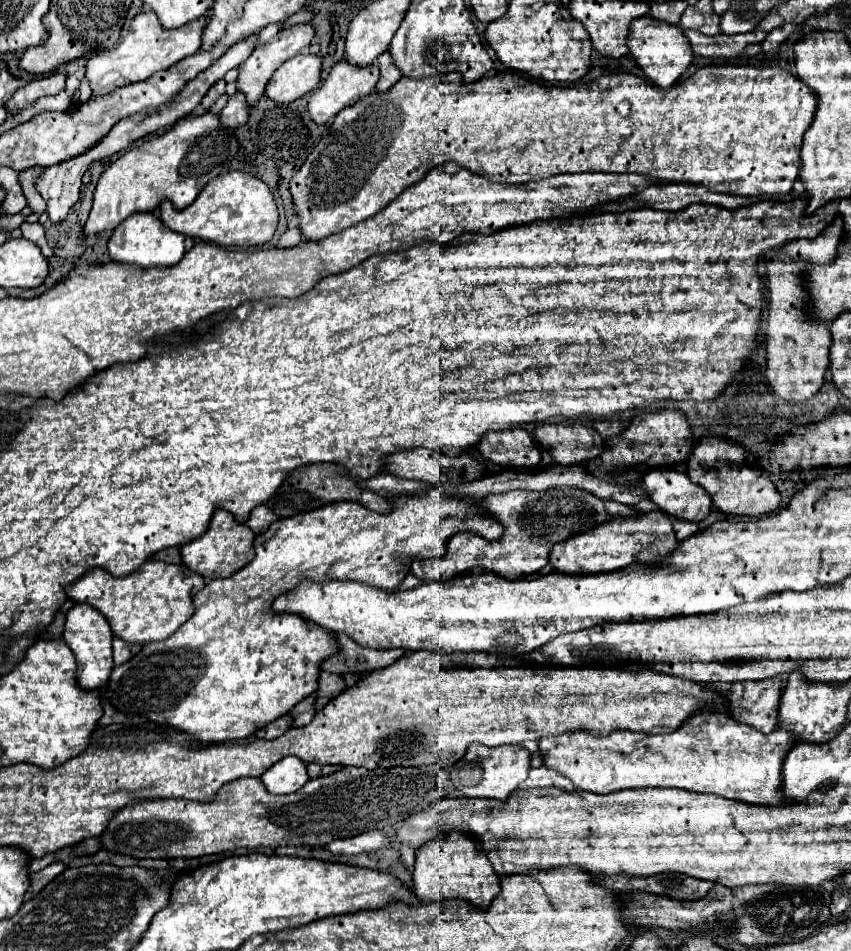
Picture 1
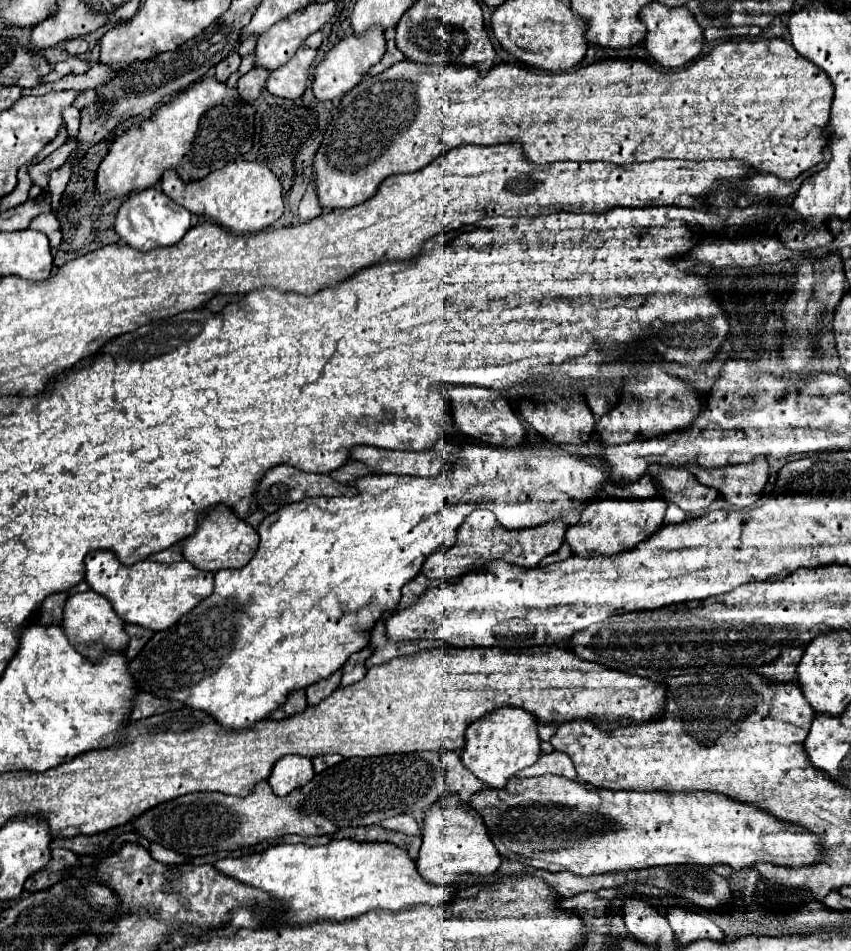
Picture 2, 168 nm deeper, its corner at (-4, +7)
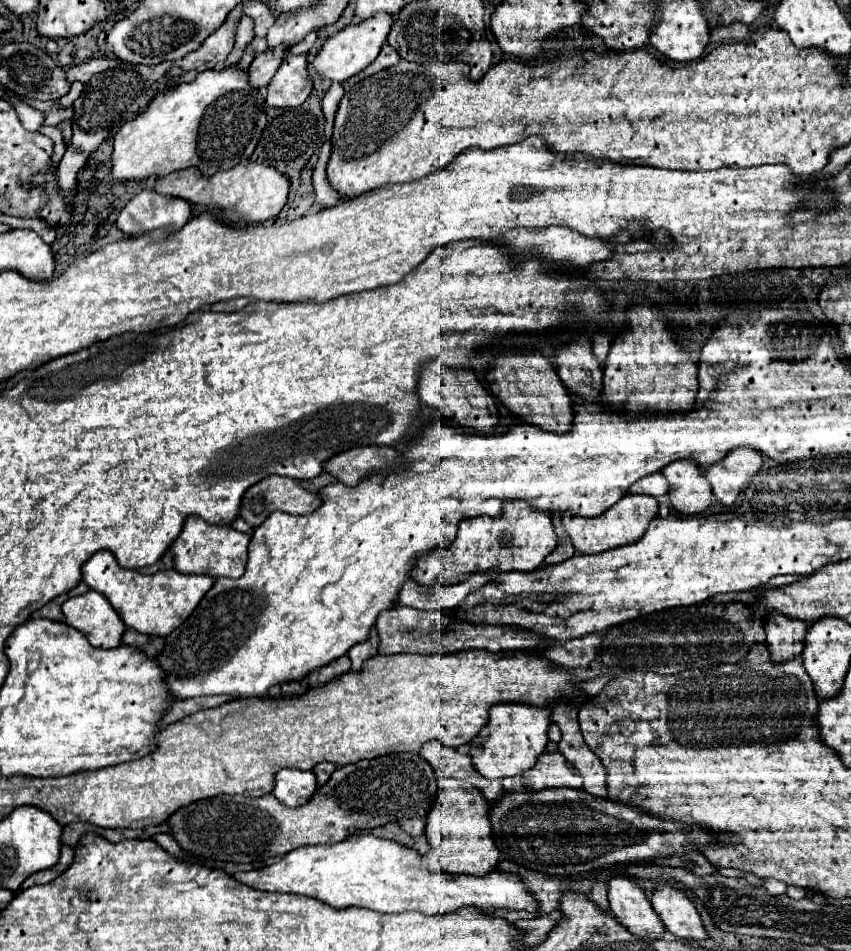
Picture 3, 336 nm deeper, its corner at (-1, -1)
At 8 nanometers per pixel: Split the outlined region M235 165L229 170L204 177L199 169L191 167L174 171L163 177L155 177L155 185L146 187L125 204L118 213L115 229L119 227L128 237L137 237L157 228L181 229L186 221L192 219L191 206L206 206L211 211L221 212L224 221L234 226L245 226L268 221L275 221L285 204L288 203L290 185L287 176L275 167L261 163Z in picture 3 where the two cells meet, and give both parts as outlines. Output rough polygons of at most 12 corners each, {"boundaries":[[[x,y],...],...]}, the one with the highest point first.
{"boundaries":[[[261,163],[204,177],[191,167],[155,177],[152,189],[224,221],[275,221],[287,176]],[[146,187],[118,213],[115,229],[137,237],[192,219],[183,198]]]}

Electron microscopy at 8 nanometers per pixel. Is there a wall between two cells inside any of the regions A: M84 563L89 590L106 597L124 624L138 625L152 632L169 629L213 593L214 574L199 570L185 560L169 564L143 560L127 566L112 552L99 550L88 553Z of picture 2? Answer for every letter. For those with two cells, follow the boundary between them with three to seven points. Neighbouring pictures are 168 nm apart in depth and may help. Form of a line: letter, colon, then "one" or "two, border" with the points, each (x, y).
A: one

